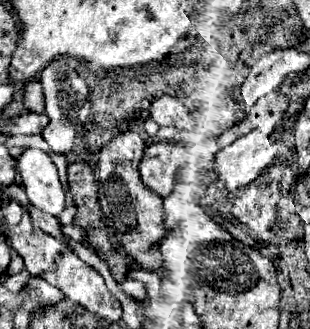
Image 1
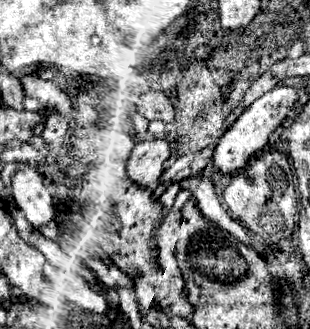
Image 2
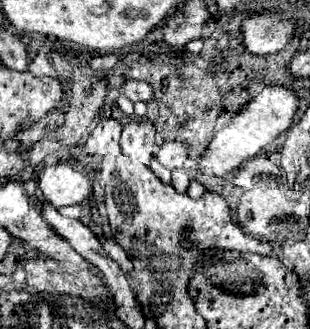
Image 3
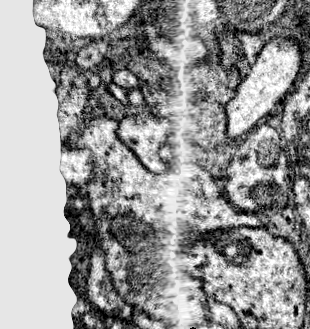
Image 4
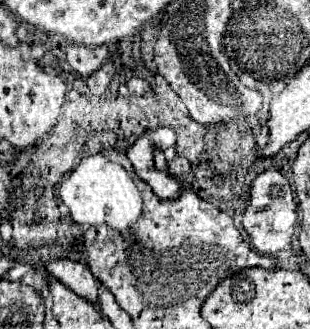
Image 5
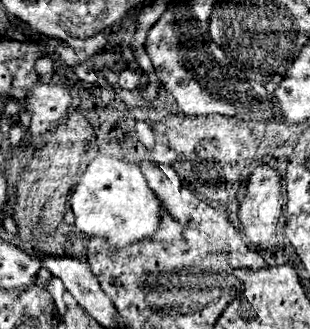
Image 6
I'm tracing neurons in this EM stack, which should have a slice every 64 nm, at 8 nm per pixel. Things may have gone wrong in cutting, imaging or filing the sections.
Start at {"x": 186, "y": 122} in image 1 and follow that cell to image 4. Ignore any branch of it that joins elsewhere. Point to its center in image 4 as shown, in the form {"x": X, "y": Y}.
{"x": 124, "y": 78}

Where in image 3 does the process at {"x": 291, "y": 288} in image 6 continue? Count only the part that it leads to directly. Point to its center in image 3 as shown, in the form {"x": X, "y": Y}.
{"x": 251, "y": 301}

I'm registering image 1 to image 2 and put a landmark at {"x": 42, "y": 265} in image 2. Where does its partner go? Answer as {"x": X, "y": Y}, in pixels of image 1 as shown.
{"x": 61, "y": 254}

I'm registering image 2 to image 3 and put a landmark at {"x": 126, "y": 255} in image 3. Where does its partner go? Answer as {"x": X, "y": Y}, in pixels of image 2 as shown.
{"x": 111, "y": 266}

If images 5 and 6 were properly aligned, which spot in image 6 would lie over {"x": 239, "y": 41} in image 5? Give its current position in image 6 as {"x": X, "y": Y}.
{"x": 232, "y": 27}

